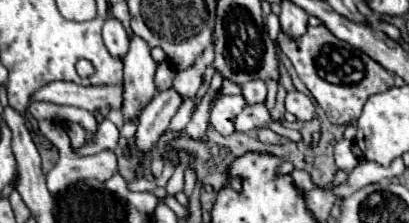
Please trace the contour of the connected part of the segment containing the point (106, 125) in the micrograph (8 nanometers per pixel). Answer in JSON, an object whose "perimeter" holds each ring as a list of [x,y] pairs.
{"perimeter":[[[104,119],[98,129],[96,129],[96,137],[94,137],[94,143],[90,145],[84,145],[80,149],[74,149],[78,155],[94,155],[96,151],[106,151],[106,149],[116,149],[118,145],[118,129],[114,123],[110,123],[108,119]]]}

